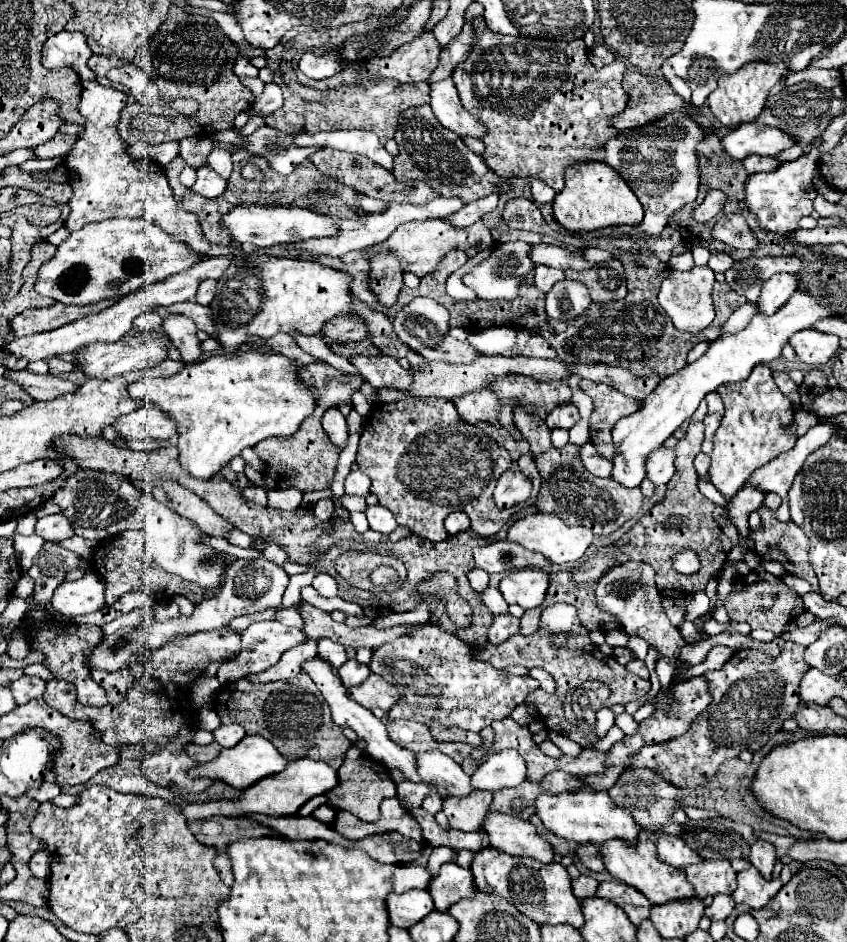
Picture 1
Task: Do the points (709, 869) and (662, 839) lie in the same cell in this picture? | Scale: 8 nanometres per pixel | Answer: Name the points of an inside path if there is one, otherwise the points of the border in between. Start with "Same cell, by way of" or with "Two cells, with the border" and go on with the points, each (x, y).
Two cells, with the border (683, 869), (686, 866), (701, 862), (703, 859)

